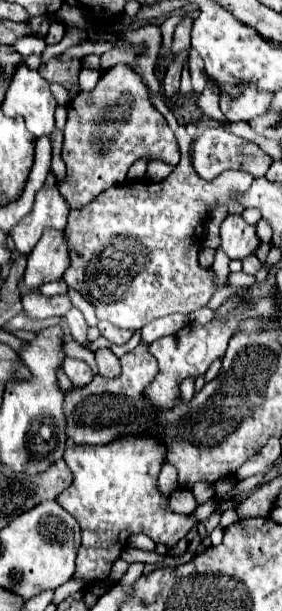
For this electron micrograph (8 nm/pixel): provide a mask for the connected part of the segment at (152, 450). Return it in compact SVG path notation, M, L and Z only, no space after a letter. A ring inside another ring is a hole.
M129 436L107 446L69 446L65 450L65 462L73 470L73 484L57 496L57 502L71 512L81 526L83 542L77 552L77 570L73 578L83 586L109 578L109 570L121 556L131 534L143 532L153 538L155 544L173 548L191 530L193 520L167 510L167 496L159 494L155 486L165 462L165 448L153 438Z

